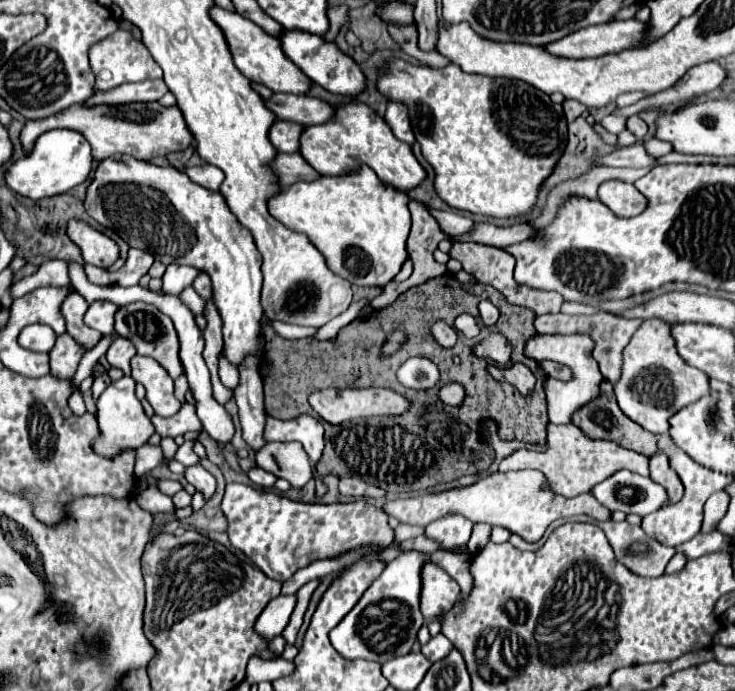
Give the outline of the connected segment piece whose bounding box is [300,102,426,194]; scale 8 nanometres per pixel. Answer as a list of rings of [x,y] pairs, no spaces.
[[[360,102],[338,106],[336,118],[328,124],[308,126],[300,142],[300,154],[322,176],[350,174],[356,172],[362,164],[368,164],[384,184],[404,194],[414,190],[426,178],[426,170],[412,154],[412,148],[394,136],[392,128],[384,122],[384,118],[376,116],[366,104]]]

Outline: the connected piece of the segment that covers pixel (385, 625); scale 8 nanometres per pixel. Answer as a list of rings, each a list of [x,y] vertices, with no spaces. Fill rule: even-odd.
[[[418,550],[402,552],[372,582],[372,586],[364,592],[358,604],[344,616],[344,620],[336,628],[332,628],[330,642],[344,658],[362,658],[384,664],[392,658],[410,652],[412,644],[416,642],[416,634],[424,624],[424,616],[420,612],[420,590],[422,568],[428,560],[430,556]]]

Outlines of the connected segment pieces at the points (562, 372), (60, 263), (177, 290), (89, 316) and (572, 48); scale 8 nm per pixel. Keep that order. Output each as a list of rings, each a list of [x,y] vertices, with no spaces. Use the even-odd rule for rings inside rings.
[[[542,362],[540,366],[542,366],[542,368],[546,370],[546,374],[552,376],[552,378],[562,381],[568,381],[572,378],[571,370],[562,364],[556,364],[556,362]]]
[[[44,260],[40,266],[38,266],[38,272],[36,272],[36,278],[38,278],[38,288],[40,286],[64,286],[64,284],[70,284],[68,280],[68,266],[64,260]]]
[[[168,264],[168,266],[166,266],[166,272],[164,272],[164,276],[162,276],[162,280],[164,280],[162,290],[164,290],[166,294],[178,296],[178,294],[182,294],[182,292],[194,282],[194,278],[196,278],[198,274],[200,274],[200,272],[198,272],[196,268],[192,268],[192,266]]]
[[[96,300],[88,306],[88,310],[84,314],[84,324],[102,334],[112,334],[114,332],[114,316],[118,310],[120,310],[120,306],[114,302]]]
[[[612,20],[608,24],[582,28],[542,48],[548,54],[564,58],[596,58],[634,48],[642,40],[644,30],[646,24],[638,20]]]

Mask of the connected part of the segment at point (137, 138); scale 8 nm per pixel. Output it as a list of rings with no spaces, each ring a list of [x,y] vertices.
[[[132,102],[120,106],[88,108],[76,104],[66,108],[64,112],[58,112],[56,116],[48,116],[44,120],[28,120],[20,134],[24,148],[32,150],[34,140],[52,128],[78,130],[92,144],[94,160],[106,160],[112,156],[132,156],[138,160],[150,160],[154,156],[166,156],[172,152],[186,150],[194,138],[178,106],[162,106],[160,102]]]

